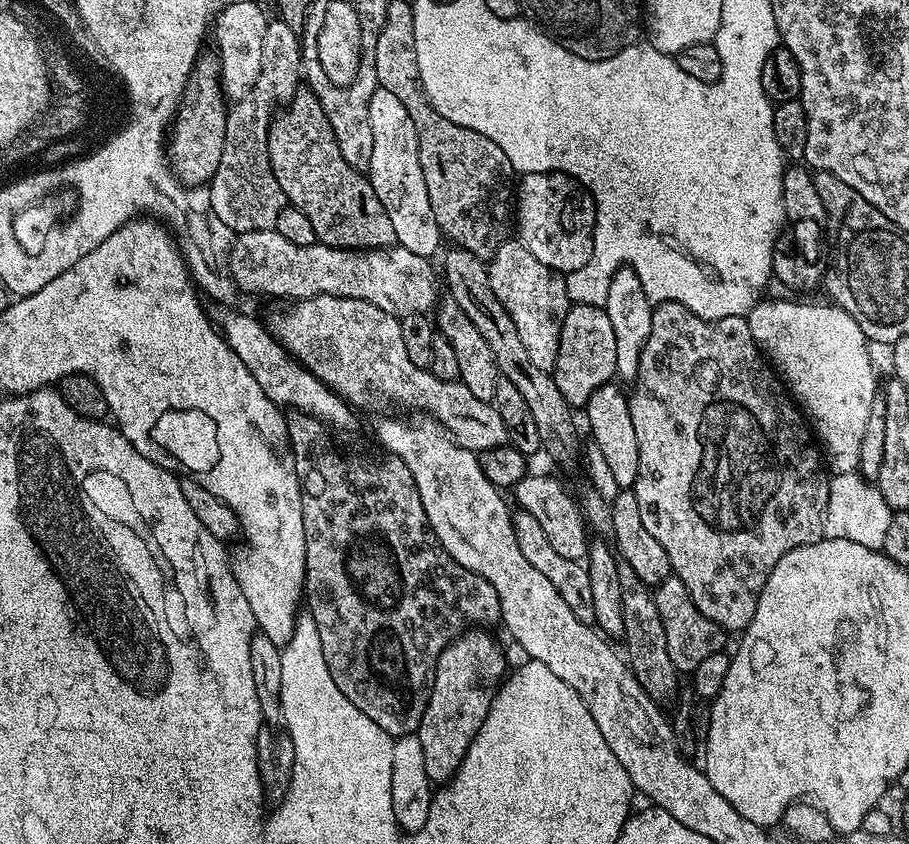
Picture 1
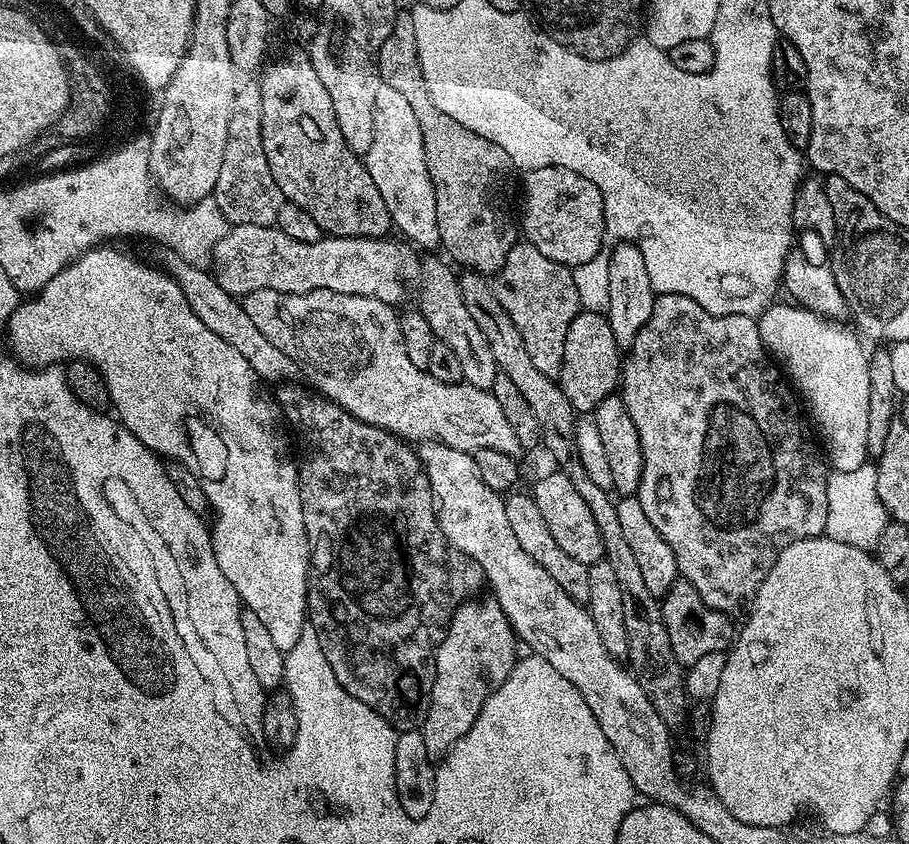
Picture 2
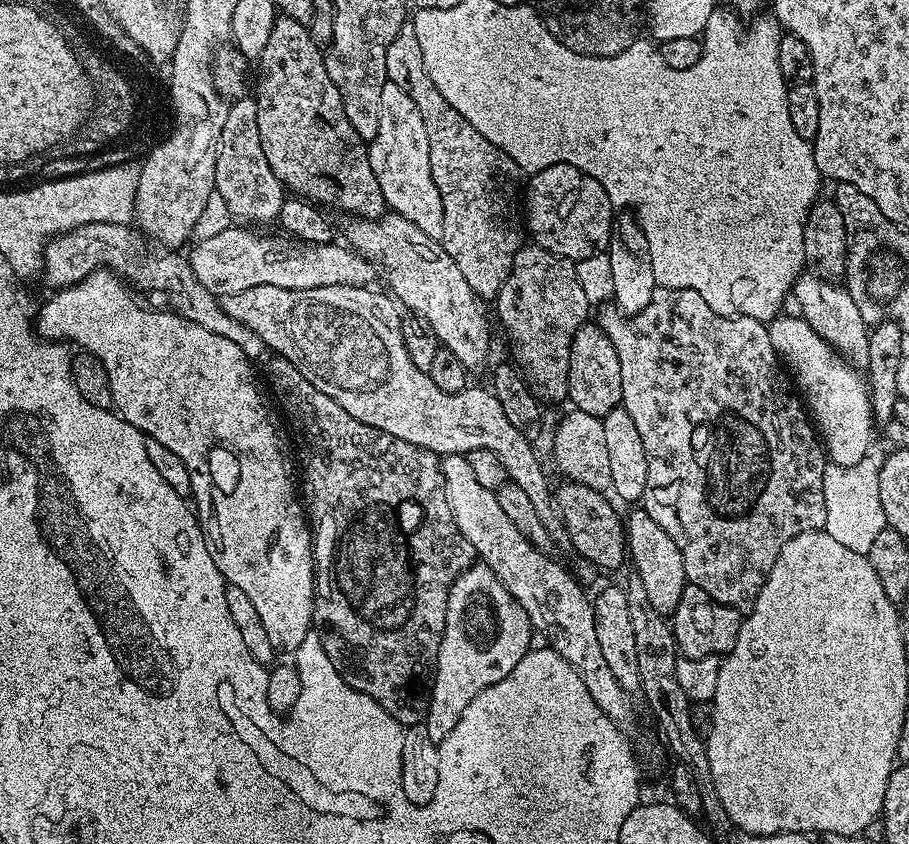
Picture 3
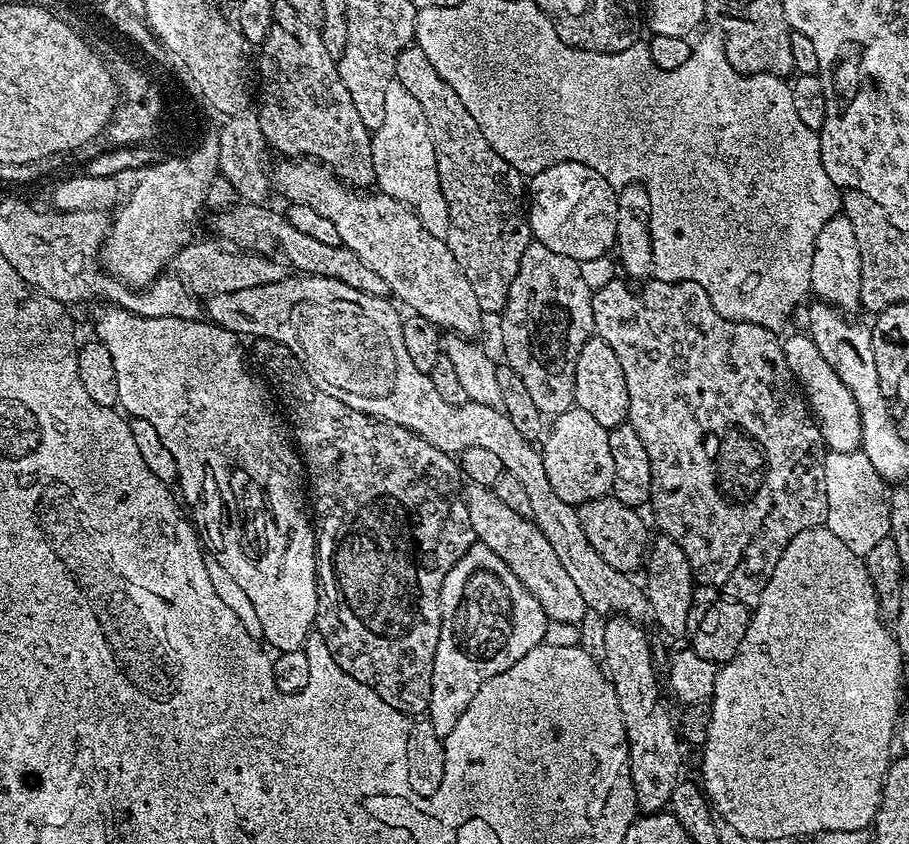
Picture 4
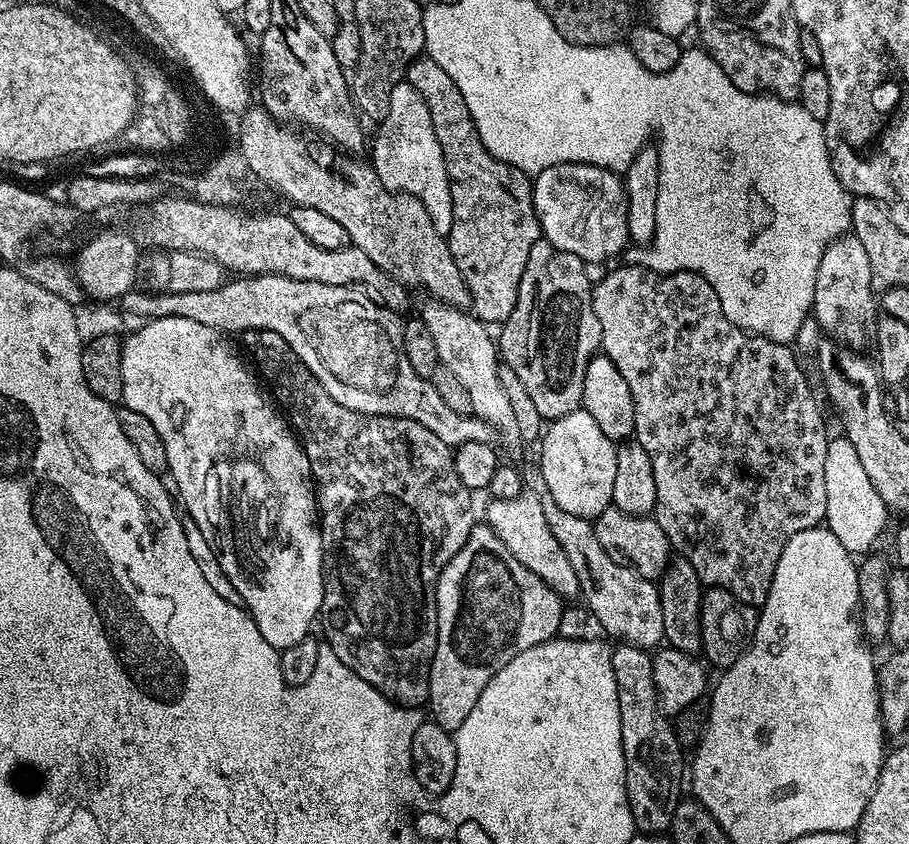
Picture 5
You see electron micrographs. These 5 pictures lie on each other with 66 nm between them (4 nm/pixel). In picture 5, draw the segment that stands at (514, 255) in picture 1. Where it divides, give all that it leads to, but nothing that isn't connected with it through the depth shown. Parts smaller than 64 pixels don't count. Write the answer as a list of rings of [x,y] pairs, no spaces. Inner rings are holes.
[[[543,238],[536,240],[534,246],[530,246],[530,258],[526,258],[526,270],[522,270],[522,282],[518,282],[518,302],[514,302],[514,310],[510,310],[510,318],[506,318],[499,329],[499,332],[501,331],[500,336],[498,332],[499,359],[503,363],[508,364],[510,370],[514,370],[514,374],[518,374],[519,380],[522,381],[522,386],[526,386],[530,399],[534,401],[538,414],[548,422],[562,418],[581,407],[582,382],[586,382],[586,366],[592,361],[593,356],[601,351],[600,335],[602,334],[602,326],[598,326],[598,314],[594,314],[594,306],[592,305],[593,281],[591,279],[588,280],[587,270],[589,271],[586,267],[586,261],[578,258],[578,254],[570,254],[566,250],[558,250],[549,240]]]

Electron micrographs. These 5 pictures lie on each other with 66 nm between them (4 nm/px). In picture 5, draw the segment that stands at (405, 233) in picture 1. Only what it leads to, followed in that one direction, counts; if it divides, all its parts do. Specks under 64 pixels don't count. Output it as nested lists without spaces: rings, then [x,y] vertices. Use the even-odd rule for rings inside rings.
[[[407,82],[394,86],[390,94],[390,110],[386,110],[386,118],[379,121],[377,128],[380,129],[376,132],[376,141],[370,144],[372,169],[391,192],[405,192],[418,198],[418,202],[426,206],[426,214],[430,214],[430,222],[434,222],[434,230],[447,238],[454,222],[454,202],[450,198],[442,146],[438,146],[434,122],[430,122],[430,110],[426,110],[422,94]]]

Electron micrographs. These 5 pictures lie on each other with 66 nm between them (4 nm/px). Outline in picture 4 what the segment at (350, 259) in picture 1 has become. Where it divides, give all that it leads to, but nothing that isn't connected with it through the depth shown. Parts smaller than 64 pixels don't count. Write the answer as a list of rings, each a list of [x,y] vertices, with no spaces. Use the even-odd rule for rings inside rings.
[[[192,241],[177,254],[172,263],[173,271],[184,286],[196,296],[207,298],[214,294],[234,293],[235,290],[249,289],[250,286],[266,285],[285,279],[285,267],[273,257],[260,253],[247,253],[226,245],[223,241]]]

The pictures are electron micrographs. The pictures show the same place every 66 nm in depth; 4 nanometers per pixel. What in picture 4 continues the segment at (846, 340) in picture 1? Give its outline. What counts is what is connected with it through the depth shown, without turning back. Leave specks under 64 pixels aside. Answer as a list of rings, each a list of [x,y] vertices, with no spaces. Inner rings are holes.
[[[792,334],[796,336],[783,337],[782,343],[786,362],[790,370],[796,376],[796,382],[800,385],[808,407],[816,421],[820,425],[820,433],[824,439],[827,451],[855,452],[859,449],[862,438],[862,422],[858,414],[858,402],[854,402],[854,396],[842,383],[842,378],[830,370],[830,362],[822,358],[818,346],[814,346],[812,337],[807,334]]]

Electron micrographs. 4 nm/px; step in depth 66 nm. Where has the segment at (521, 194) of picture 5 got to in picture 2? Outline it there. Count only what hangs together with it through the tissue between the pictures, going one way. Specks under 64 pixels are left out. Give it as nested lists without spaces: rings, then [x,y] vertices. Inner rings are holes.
[[[400,10],[396,13],[396,21],[390,30],[390,38],[382,42],[380,52],[376,56],[376,65],[380,78],[386,86],[394,86],[410,102],[410,107],[418,118],[418,126],[422,126],[422,146],[426,150],[426,170],[430,170],[430,182],[436,195],[438,210],[438,234],[440,244],[445,248],[457,265],[473,272],[495,274],[506,262],[506,254],[518,242],[518,224],[512,221],[512,191],[518,188],[518,169],[512,163],[510,154],[502,150],[490,138],[482,138],[482,134],[474,134],[474,130],[466,130],[462,122],[444,114],[438,106],[434,106],[434,98],[430,98],[430,90],[426,90],[426,78],[422,74],[422,66],[418,62],[418,38],[414,38],[414,18],[411,11]]]

